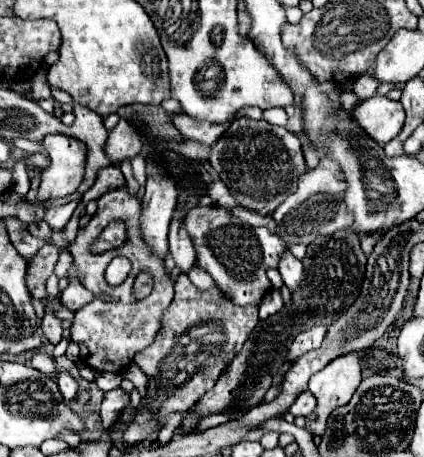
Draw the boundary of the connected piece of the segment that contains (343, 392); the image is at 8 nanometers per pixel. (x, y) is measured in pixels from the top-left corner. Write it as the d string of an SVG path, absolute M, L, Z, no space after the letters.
M345 354L335 358L321 372L313 374L309 380L309 392L317 400L315 416L309 422L309 432L313 436L323 436L331 412L345 406L353 392L361 384L361 364L357 354Z

